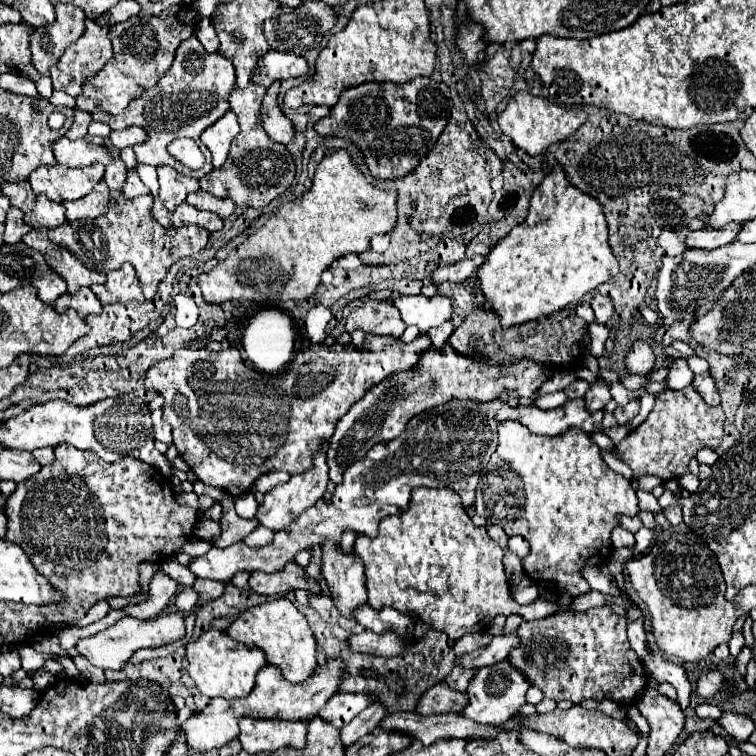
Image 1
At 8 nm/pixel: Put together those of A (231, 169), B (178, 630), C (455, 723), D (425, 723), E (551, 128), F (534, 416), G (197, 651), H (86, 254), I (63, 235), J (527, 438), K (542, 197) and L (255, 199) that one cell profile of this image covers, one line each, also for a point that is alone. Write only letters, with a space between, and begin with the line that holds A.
A L
B
C D
E
F
G
H I
J
K

